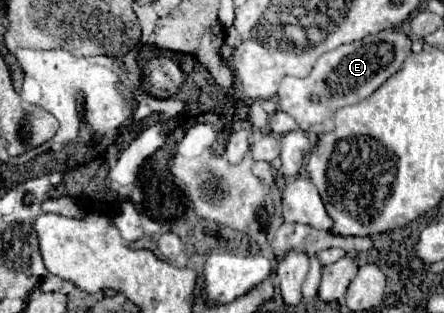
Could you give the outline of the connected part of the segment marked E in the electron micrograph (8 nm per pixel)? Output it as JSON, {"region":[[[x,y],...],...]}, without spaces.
{"region":[[[383,30],[375,36],[367,36],[359,42],[339,46],[331,52],[325,52],[311,74],[305,78],[287,76],[279,86],[279,108],[295,118],[299,128],[309,134],[325,134],[333,130],[333,112],[357,104],[371,96],[389,76],[393,76],[407,54],[411,52],[411,38],[397,30]]]}

